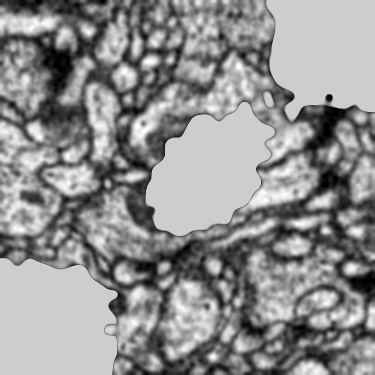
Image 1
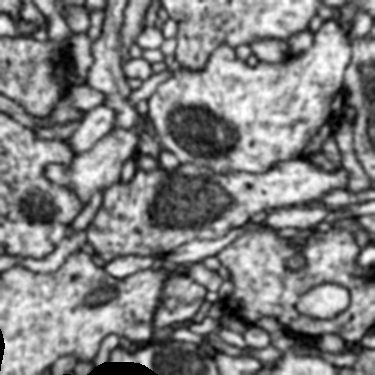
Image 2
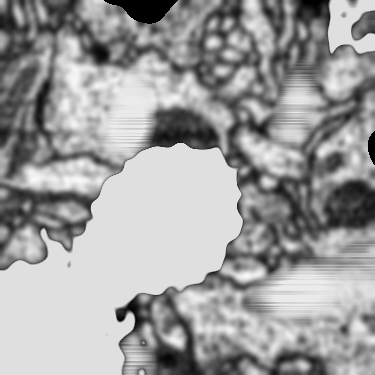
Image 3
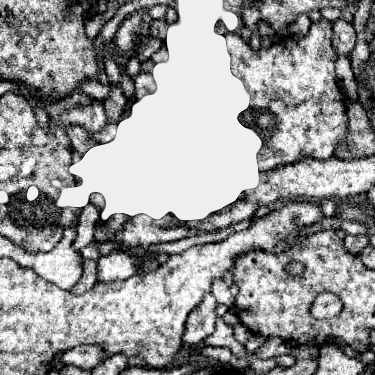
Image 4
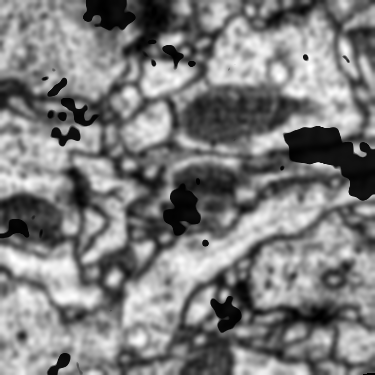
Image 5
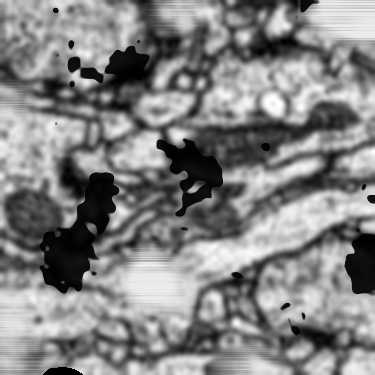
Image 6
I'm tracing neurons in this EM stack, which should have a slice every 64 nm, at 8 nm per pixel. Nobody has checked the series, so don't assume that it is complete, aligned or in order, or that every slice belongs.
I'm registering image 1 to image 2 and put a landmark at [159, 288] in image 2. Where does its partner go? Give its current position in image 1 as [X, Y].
[169, 305]

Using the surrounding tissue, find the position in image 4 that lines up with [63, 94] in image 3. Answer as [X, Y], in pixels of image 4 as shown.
[323, 90]

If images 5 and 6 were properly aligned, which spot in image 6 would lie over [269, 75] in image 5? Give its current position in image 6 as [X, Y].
[263, 109]

